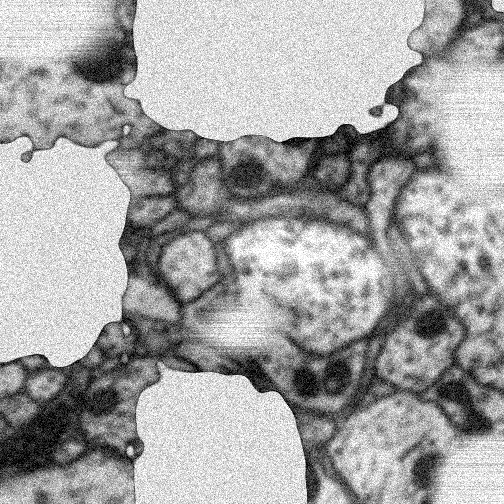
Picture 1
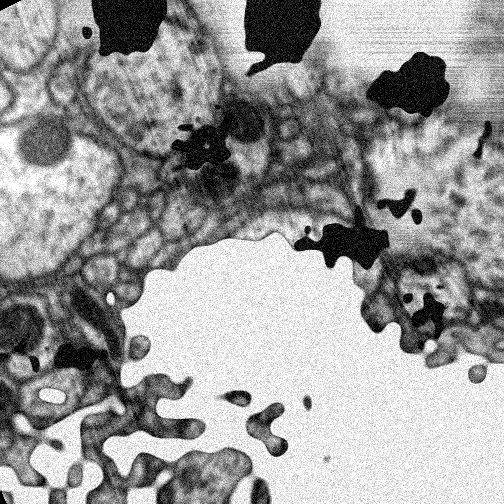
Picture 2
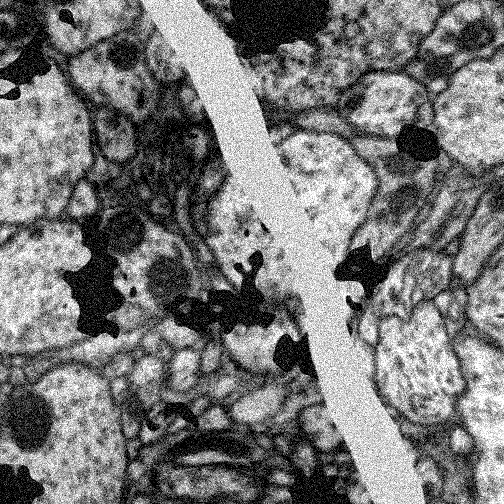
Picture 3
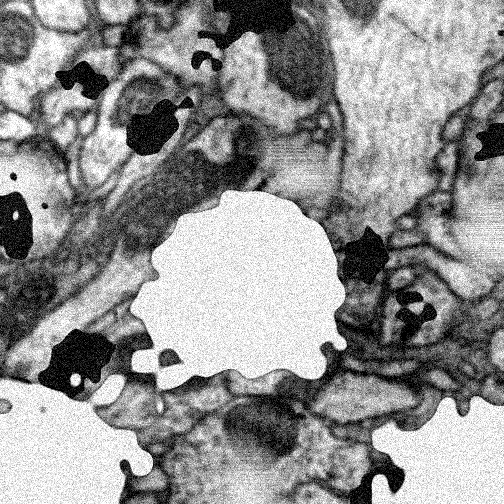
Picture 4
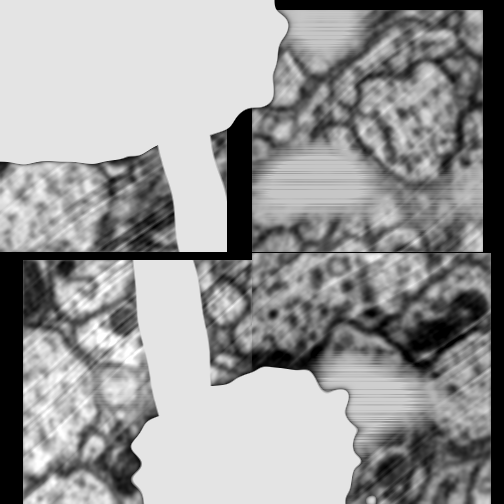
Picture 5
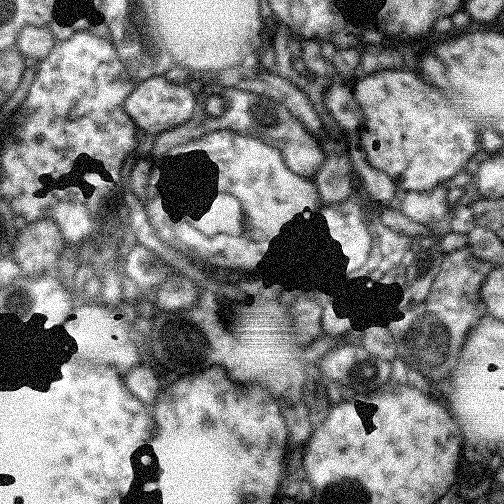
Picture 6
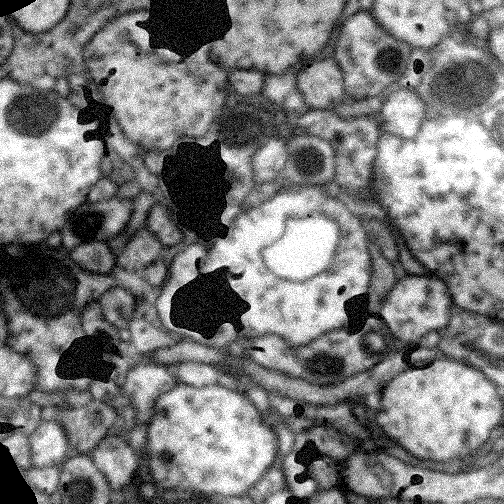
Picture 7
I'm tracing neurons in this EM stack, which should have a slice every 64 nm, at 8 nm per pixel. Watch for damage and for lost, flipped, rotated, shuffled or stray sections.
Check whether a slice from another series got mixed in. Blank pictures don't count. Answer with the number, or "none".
4

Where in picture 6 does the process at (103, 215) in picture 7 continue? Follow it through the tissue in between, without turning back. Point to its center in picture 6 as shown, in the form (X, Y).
(358, 367)

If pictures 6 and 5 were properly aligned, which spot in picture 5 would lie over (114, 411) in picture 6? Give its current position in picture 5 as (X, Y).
(66, 435)

